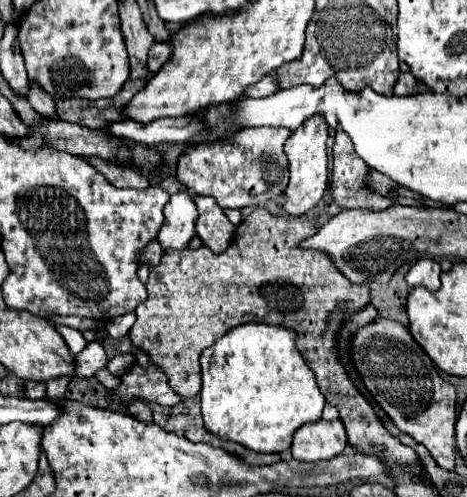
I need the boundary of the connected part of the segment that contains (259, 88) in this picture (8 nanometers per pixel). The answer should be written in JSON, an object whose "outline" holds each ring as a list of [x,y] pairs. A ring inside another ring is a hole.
{"outline":[[[274,72],[268,74],[266,78],[262,78],[262,82],[256,82],[254,86],[250,86],[250,90],[246,90],[246,94],[242,94],[244,98],[266,98],[270,94],[274,94],[278,90],[276,86],[276,76]]]}

